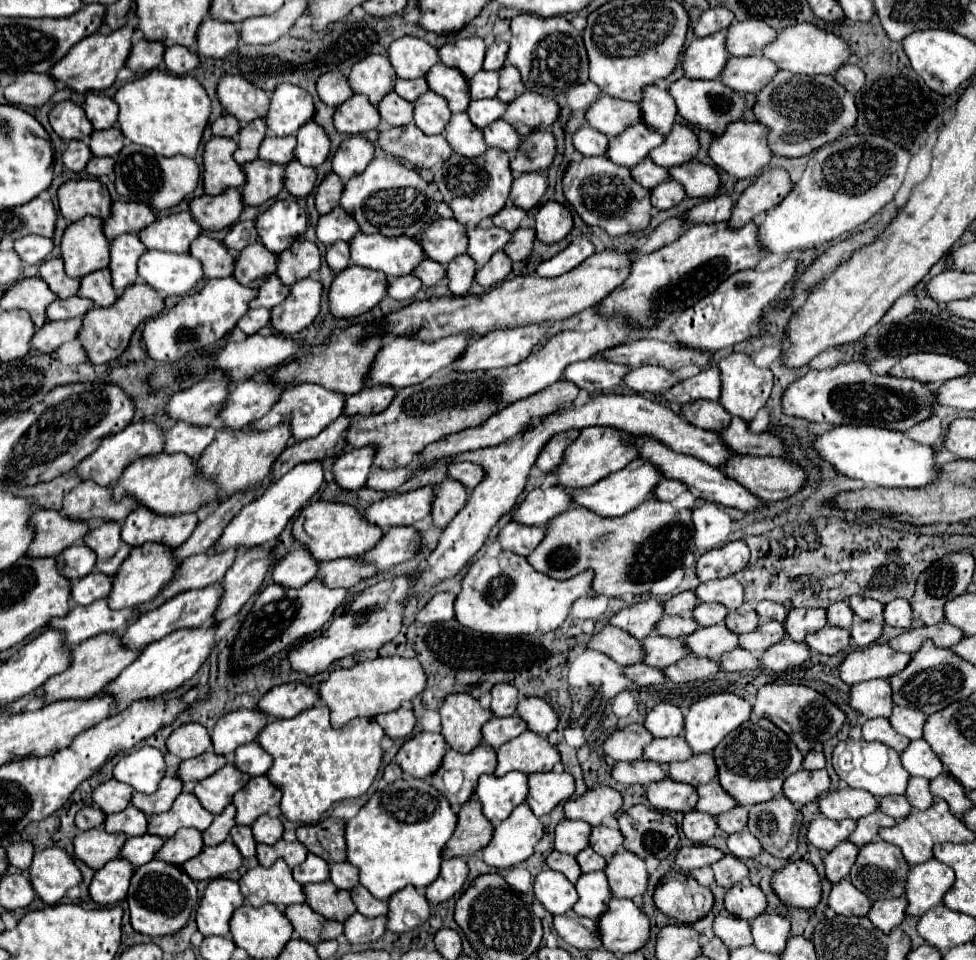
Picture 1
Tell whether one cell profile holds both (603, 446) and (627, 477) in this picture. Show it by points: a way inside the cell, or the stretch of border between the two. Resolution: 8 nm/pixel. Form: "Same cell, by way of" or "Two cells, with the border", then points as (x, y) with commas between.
Two cells, with the border (570, 491), (571, 489), (597, 484), (600, 480), (610, 476), (610, 474), (625, 468), (638, 456)

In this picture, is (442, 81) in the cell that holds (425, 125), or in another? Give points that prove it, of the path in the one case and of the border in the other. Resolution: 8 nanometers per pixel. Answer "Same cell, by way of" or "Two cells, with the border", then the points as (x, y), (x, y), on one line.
Two cells, with the border (429, 91), (435, 92), (436, 94), (443, 96), (447, 100), (448, 106), (450, 107), (450, 110), (453, 113)

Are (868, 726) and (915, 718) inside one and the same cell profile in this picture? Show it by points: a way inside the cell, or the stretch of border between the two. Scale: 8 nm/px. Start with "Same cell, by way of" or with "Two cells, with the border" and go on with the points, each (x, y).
Two cells, with the border (889, 719), (894, 730), (902, 736), (907, 736), (911, 741)

